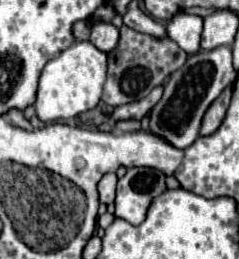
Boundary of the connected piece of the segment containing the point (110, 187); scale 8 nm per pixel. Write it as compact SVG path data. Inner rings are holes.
M104 174L100 184L98 184L98 192L100 192L100 202L102 204L112 204L114 196L116 196L116 174Z

